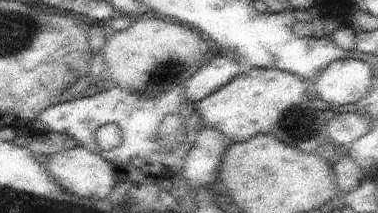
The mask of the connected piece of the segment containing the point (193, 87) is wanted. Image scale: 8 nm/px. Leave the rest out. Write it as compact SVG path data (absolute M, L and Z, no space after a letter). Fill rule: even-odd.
M219 54L210 63L201 67L184 84L189 101L194 104L212 95L240 73L236 59Z

